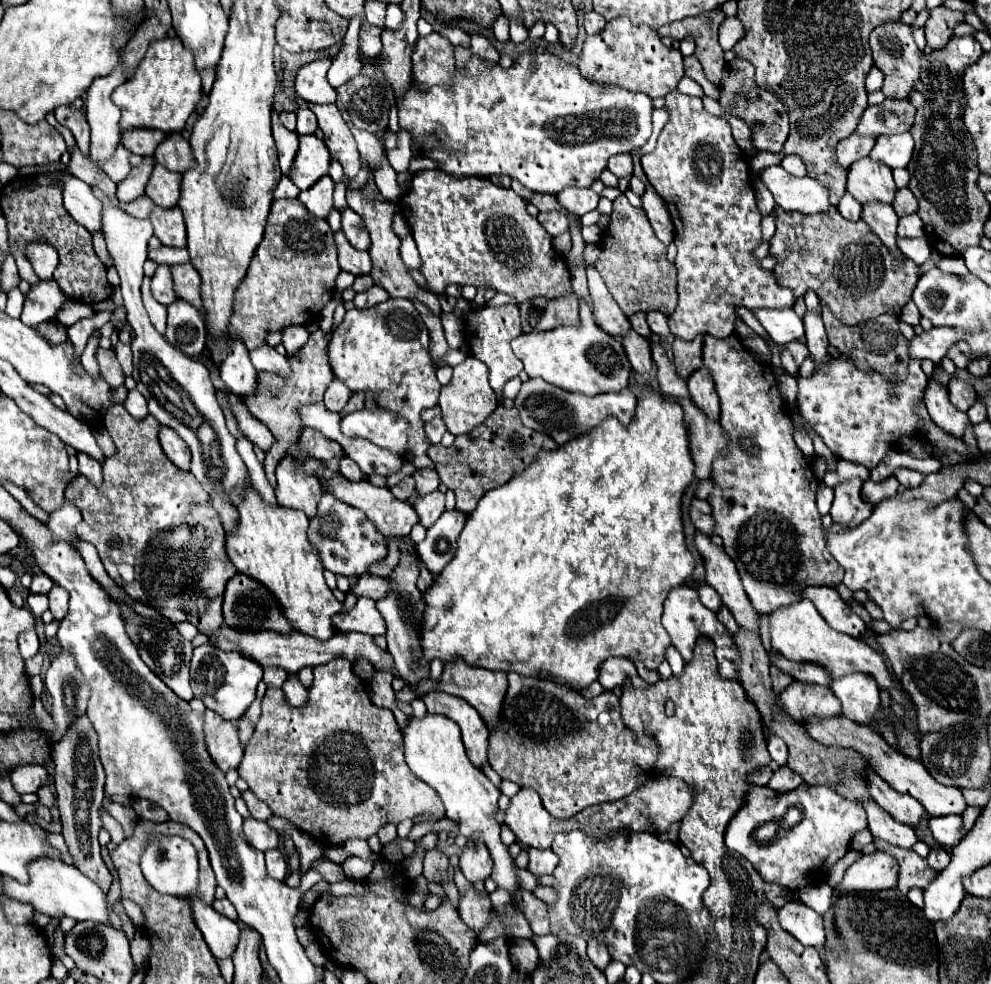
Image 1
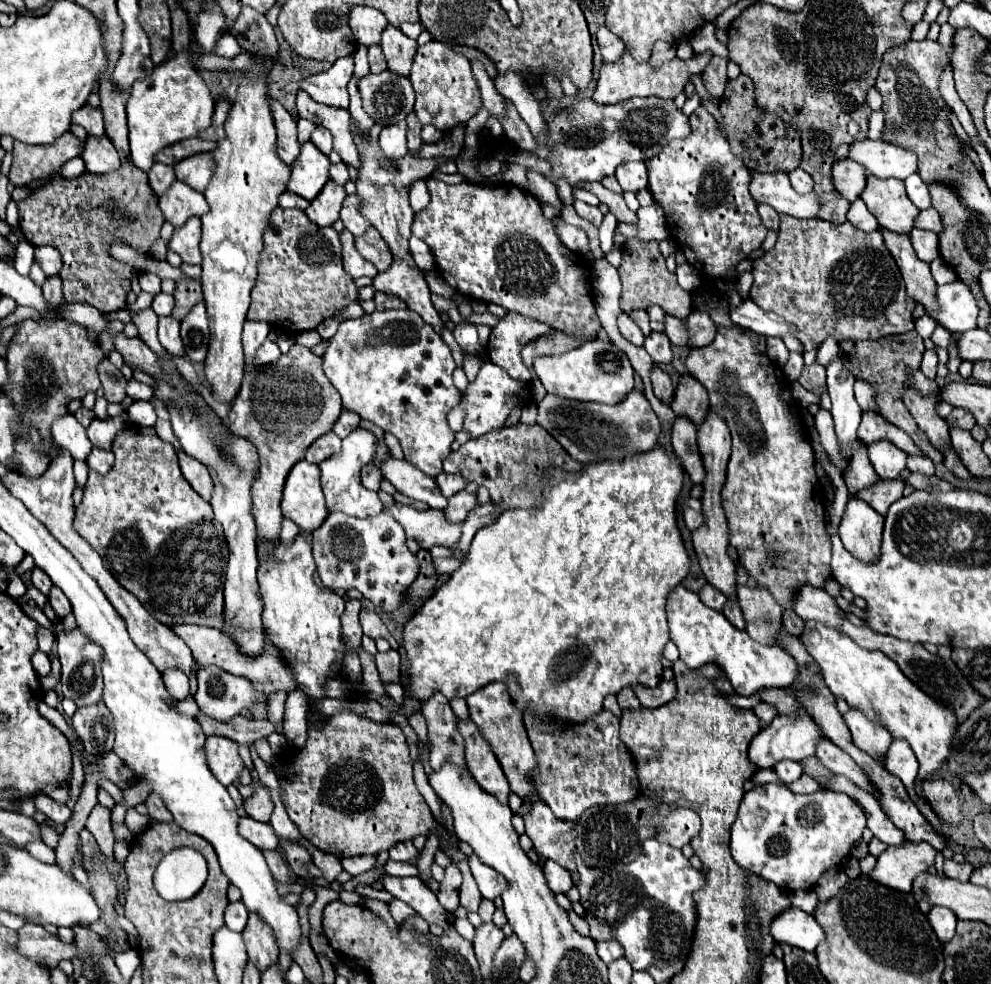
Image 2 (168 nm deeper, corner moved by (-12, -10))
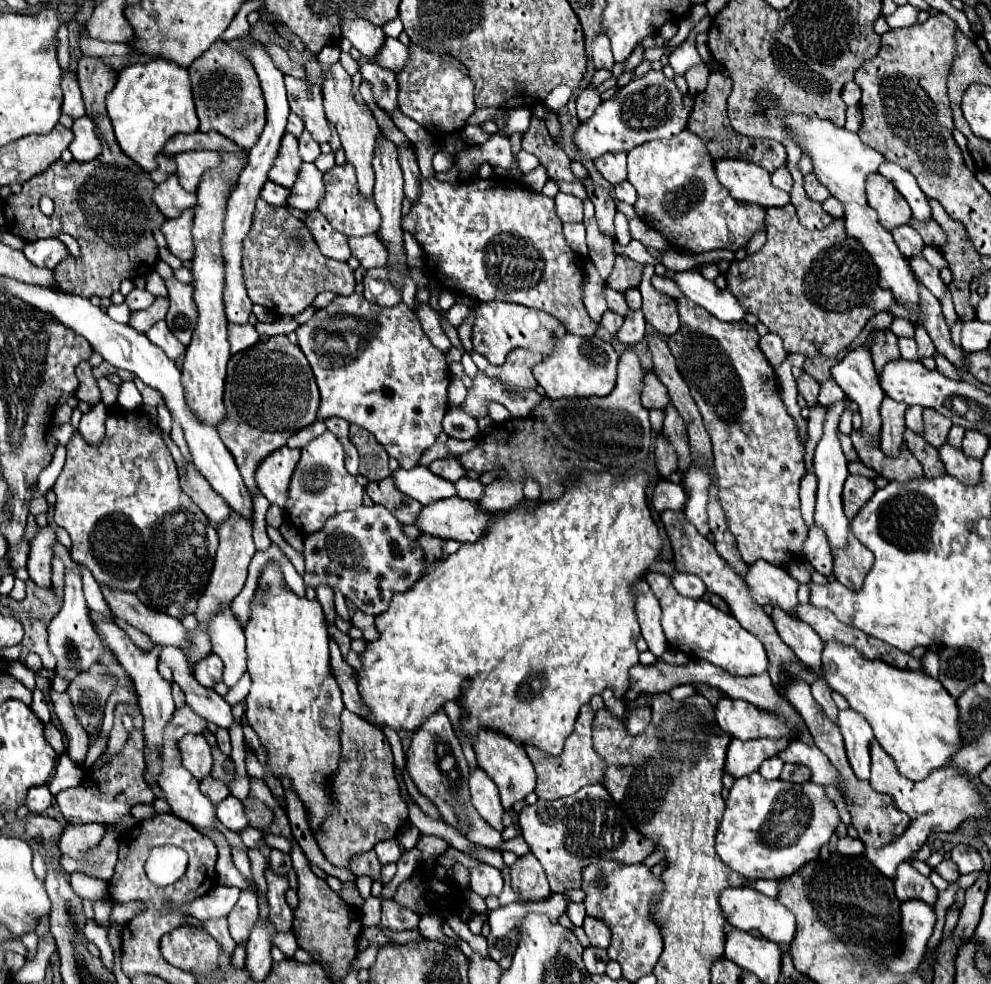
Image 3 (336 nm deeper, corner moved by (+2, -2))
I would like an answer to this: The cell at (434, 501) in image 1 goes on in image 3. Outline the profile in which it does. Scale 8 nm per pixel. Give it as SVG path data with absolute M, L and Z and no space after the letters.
M460 478L456 482L456 490L458 490L458 496L460 498L466 498L466 500L480 500L482 494L484 494L484 484L476 478Z

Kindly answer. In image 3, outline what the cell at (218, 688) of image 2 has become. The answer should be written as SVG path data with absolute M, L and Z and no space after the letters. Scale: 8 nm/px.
M208 654L206 658L202 658L202 662L198 662L198 666L194 668L194 678L202 684L202 686L210 686L214 682L222 680L222 660L216 654Z

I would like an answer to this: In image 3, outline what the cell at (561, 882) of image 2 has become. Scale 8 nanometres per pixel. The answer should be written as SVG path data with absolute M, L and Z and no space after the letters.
M530 852L526 856L520 856L510 866L510 884L516 894L522 896L522 900L544 900L550 896L550 886L544 874L544 868L540 866L538 858Z

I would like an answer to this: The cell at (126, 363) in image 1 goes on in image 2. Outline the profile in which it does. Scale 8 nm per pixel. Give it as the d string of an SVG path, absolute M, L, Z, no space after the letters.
M128 380L128 388L126 388L128 396L132 396L134 400L150 400L152 398L152 388L148 384L142 384L138 380Z

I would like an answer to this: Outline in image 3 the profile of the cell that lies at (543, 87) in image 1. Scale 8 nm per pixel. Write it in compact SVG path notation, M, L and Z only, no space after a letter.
M648 70L644 76L634 78L630 84L620 88L612 100L604 100L590 122L578 126L576 144L594 160L606 152L628 152L650 140L668 140L686 128L686 120L688 110L674 80L666 78L664 72Z

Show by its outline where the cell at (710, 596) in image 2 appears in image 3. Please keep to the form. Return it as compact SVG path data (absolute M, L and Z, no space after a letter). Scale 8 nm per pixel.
M676 572L670 576L672 580L672 586L676 588L678 594L682 596L690 596L690 598L700 598L704 592L706 592L706 586L704 582L694 576L694 574L684 574L684 572Z

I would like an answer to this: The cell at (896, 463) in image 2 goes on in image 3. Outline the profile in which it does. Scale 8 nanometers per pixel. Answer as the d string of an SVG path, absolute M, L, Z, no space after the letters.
M858 346L854 350L850 350L836 366L832 366L832 378L838 382L838 386L846 392L846 396L858 404L858 412L862 414L862 434L864 438L874 444L878 440L878 434L880 434L880 402L884 398L882 394L882 388L878 384L878 376L876 376L876 370L874 370L874 364L872 364L872 356L870 356L870 350L864 348L864 346Z

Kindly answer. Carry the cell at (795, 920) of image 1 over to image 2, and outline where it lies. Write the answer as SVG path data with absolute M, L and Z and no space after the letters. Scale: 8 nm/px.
M792 908L780 914L780 918L772 922L772 936L776 938L776 942L786 942L806 952L814 952L818 944L824 942L822 926L814 916L802 912L800 908Z

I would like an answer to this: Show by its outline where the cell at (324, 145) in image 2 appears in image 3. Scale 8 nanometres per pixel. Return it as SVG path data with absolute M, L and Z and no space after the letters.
M306 130L298 142L300 142L300 158L304 162L314 162L314 158L320 156L320 146L310 138L310 134Z

